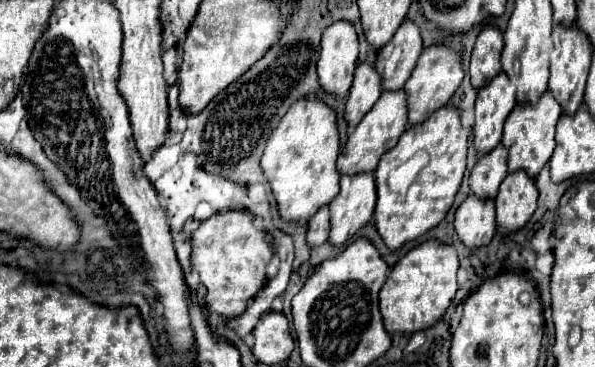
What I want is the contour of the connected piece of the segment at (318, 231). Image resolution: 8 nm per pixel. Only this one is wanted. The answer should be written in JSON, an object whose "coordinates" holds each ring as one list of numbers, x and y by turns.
{"coordinates":[[321,206,317,214,307,224,307,242,309,246,319,246,329,238,329,206]]}

